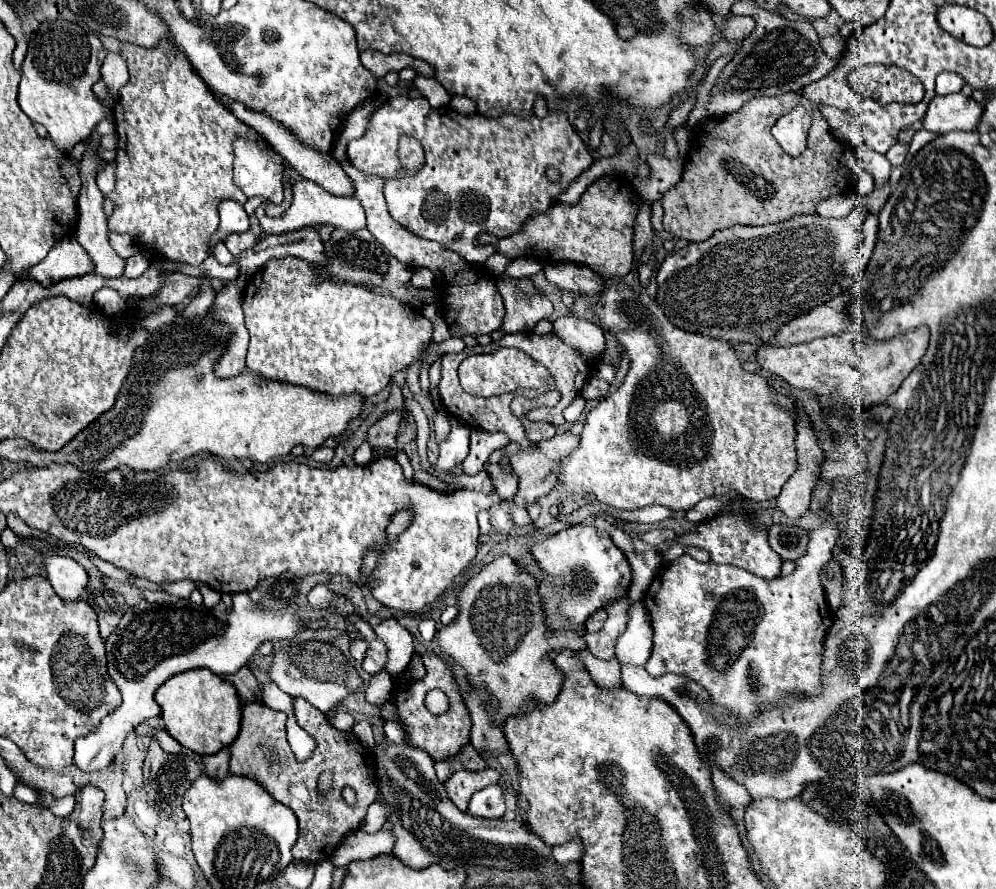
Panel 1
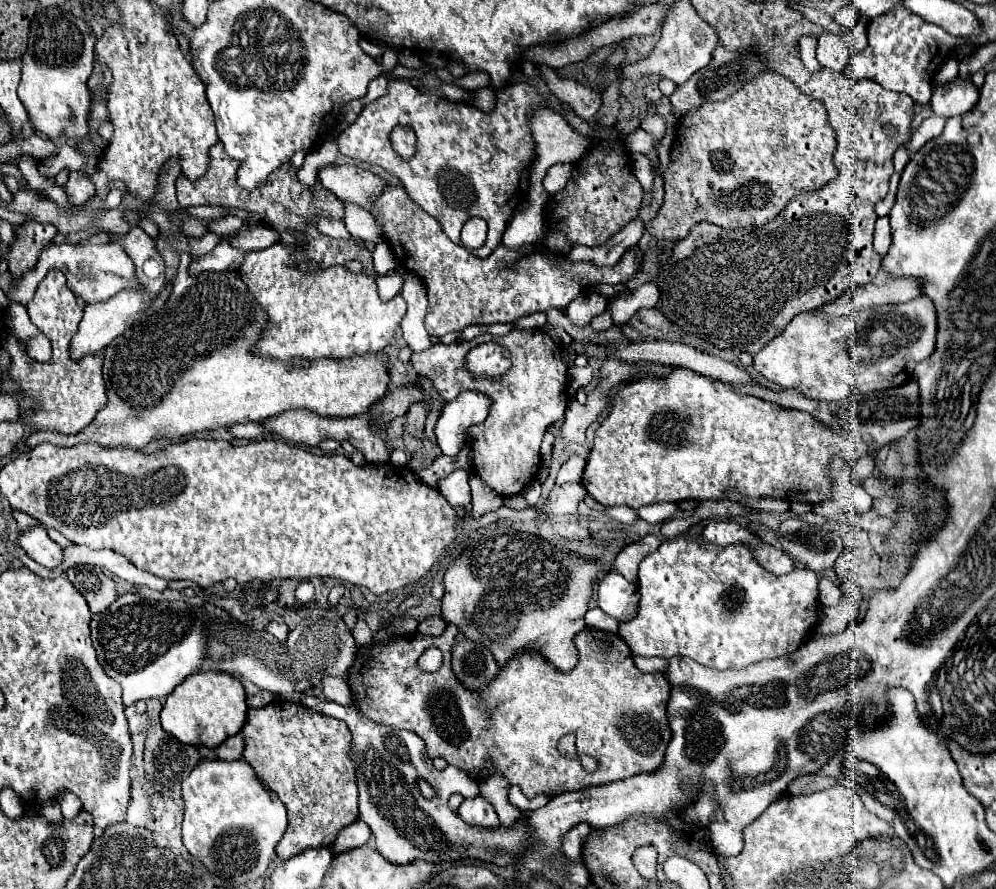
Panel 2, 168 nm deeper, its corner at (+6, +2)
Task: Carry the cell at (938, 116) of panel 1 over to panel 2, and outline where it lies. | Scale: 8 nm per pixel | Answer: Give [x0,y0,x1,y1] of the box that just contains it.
[929,78,979,118]

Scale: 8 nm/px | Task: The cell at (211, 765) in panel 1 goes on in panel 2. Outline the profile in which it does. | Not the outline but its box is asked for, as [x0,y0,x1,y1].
[215,734,243,762]

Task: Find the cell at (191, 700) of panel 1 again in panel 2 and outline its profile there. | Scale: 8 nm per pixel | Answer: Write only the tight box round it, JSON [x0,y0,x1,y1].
[161,672,245,748]

